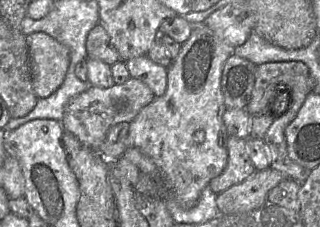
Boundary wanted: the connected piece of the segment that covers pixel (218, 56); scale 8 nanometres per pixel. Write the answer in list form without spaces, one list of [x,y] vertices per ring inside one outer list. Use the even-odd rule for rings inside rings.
[[[195,25],[189,38],[181,44],[178,56],[167,68],[164,94],[139,111],[129,123],[130,129],[124,140],[104,146],[99,152],[110,164],[128,149],[138,148],[169,178],[170,190],[175,192],[179,205],[185,210],[192,208],[202,190],[227,164],[229,135],[223,122],[227,108],[221,91],[221,76],[224,64],[234,50],[207,26]]]

